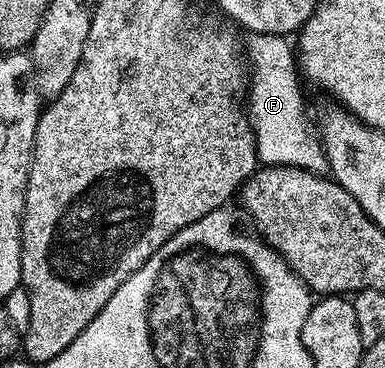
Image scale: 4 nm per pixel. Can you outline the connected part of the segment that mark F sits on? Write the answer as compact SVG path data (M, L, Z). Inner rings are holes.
M250 34L243 43L251 78L247 83L247 114L257 139L257 158L266 167L302 167L325 175L329 162L318 138L309 132L305 120L305 99L301 96L302 76L295 47L284 35Z

